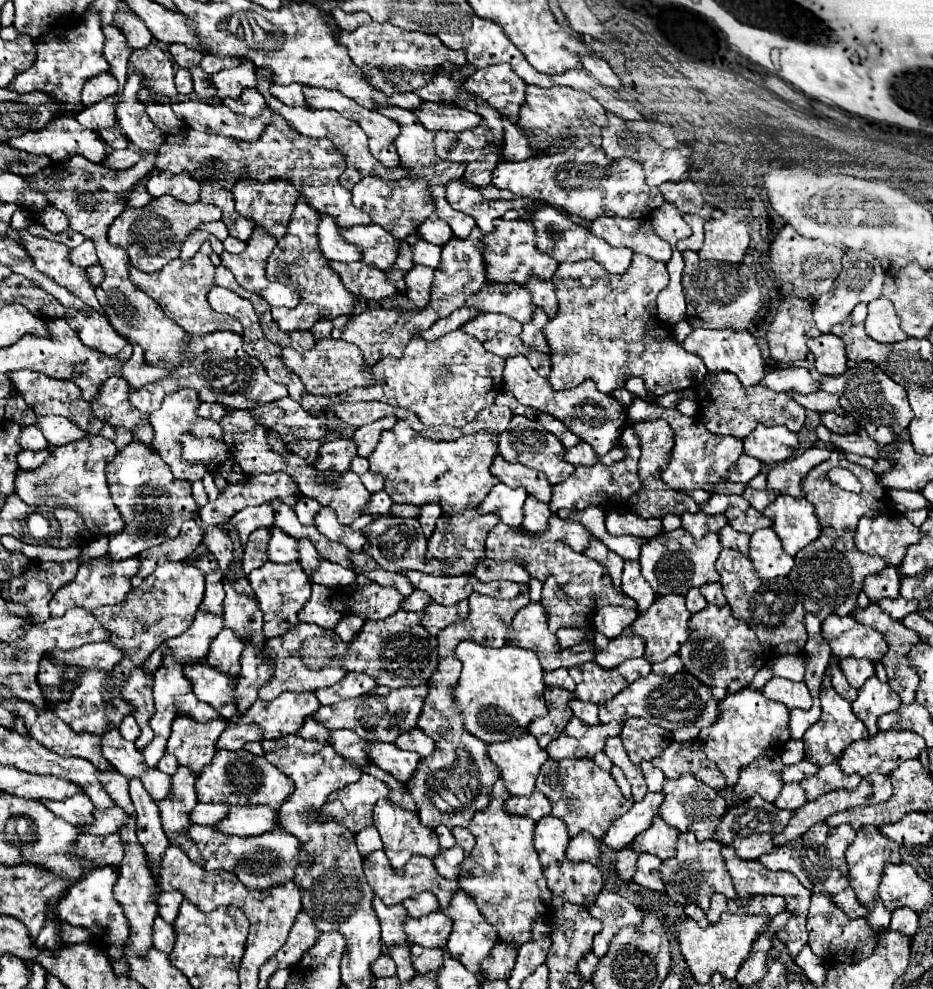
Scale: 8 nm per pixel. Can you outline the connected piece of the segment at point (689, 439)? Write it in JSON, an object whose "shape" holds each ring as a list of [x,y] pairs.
{"shape":[[[636,399],[632,403],[632,407],[628,409],[628,417],[632,421],[664,419],[674,429],[674,447],[672,447],[670,463],[668,463],[666,471],[662,473],[662,481],[668,483],[668,487],[672,487],[674,491],[682,491],[682,493],[690,495],[698,505],[710,497],[710,493],[704,491],[704,485],[724,483],[728,477],[728,469],[738,461],[738,457],[743,453],[743,440],[734,439],[732,435],[708,433],[704,423],[698,417],[684,417],[676,409],[662,409],[654,403]]]}

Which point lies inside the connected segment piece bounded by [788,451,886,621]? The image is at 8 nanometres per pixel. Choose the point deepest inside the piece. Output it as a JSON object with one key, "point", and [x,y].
{"point":[828,575]}

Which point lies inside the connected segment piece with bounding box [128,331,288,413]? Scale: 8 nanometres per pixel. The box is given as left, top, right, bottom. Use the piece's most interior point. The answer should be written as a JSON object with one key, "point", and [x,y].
{"point":[216,366]}

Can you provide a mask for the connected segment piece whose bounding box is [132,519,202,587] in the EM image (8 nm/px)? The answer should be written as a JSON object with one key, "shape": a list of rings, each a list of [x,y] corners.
{"shape":[[[194,519],[182,523],[180,535],[172,541],[166,541],[158,547],[152,547],[150,551],[140,555],[140,571],[132,577],[132,585],[140,585],[146,575],[152,575],[154,567],[166,563],[166,561],[184,561],[192,551],[202,543],[202,527]]]}

